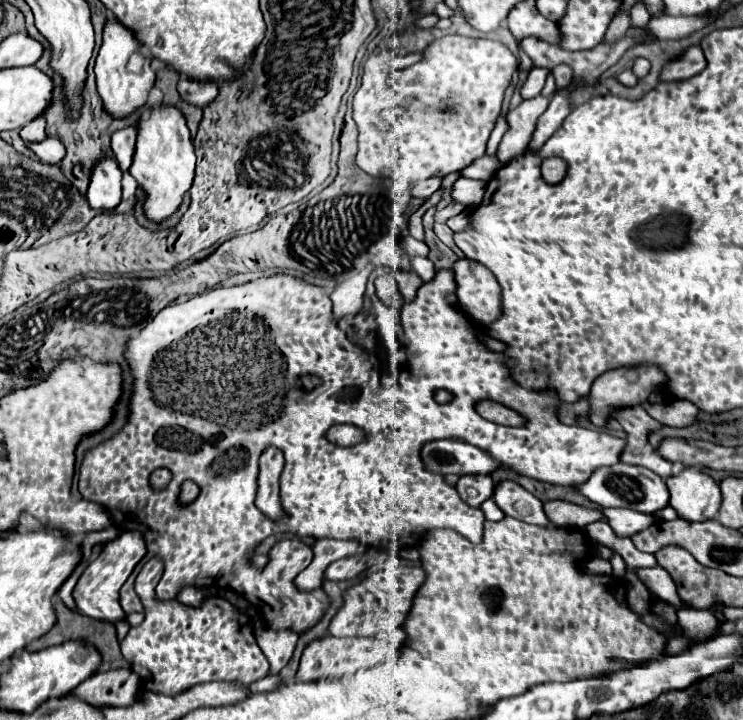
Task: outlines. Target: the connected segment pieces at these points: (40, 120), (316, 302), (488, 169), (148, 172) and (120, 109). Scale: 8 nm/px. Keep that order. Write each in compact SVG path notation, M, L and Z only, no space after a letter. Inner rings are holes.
M37 116L37 120L33 120L31 124L27 124L23 130L21 130L21 138L27 140L27 142L39 142L39 140L45 140L45 118L43 116Z
M439 270L435 280L423 284L417 292L417 298L403 306L401 322L405 340L400 349L405 352L407 360L401 370L401 386L397 390L387 390L381 386L379 360L359 346L351 344L337 328L337 324L333 322L333 310L327 290L305 284L299 278L285 274L259 278L243 286L215 288L201 296L193 296L183 304L169 304L153 318L151 324L141 330L139 336L127 342L125 356L135 374L135 392L131 398L129 422L115 438L85 454L79 474L79 492L85 500L101 504L109 512L113 526L117 526L119 530L137 530L139 526L143 528L141 532L147 542L147 554L121 588L121 606L127 614L143 612L145 606L143 624L131 628L121 642L121 652L131 670L137 672L141 688L177 696L189 686L201 682L219 680L247 686L249 682L261 680L269 674L267 658L257 646L249 618L243 616L235 606L231 606L229 601L217 596L207 597L201 603L201 608L183 606L179 600L173 600L175 592L183 586L209 588L215 582L221 588L233 588L243 598L255 604L255 608L273 630L293 630L295 634L305 634L325 616L331 604L325 590L315 588L310 592L302 592L295 586L297 574L311 564L313 552L309 546L305 546L303 542L277 542L269 550L269 562L265 568L255 568L249 564L251 550L267 536L291 532L299 538L311 536L357 540L363 546L379 548L391 540L401 538L405 532L423 536L427 530L449 528L459 532L473 544L481 542L485 522L481 508L465 504L457 496L457 490L447 484L443 476L439 476L441 500L423 500L421 492L427 492L425 484L437 484L437 474L425 470L421 456L417 456L417 462L413 462L415 468L403 466L403 462L387 456L385 450L391 442L395 442L395 438L415 438L415 450L419 452L427 442L441 438L475 444L519 474L561 486L581 484L591 476L595 468L617 464L619 454L621 462L625 462L623 456L629 454L629 446L625 444L625 440L613 438L605 432L561 424L555 414L555 394L551 390L533 392L511 380L511 370L505 360L501 360L503 354L487 350L477 340L477 326L463 312L447 306L445 296L449 292L455 292L455 288L457 286L453 280L453 272ZM301 374L319 376L321 386L311 392L295 388L295 382ZM439 388L445 388L453 394L453 400L449 404L435 402L433 396ZM483 398L515 408L527 420L527 424L509 428L483 420L473 408L475 402ZM343 422L365 430L365 442L349 448L339 448L323 442L323 434L327 432L327 428ZM267 446L277 446L279 450L283 450L285 456L279 494L283 516L279 520L263 516L263 512L255 506L259 472L257 460ZM157 468L167 468L173 474L169 484L161 490L155 490L149 484L149 476ZM185 478L193 480L201 488L201 494L189 506L177 506L179 486ZM153 556L161 556L165 560L165 574L157 586L157 598L155 573L163 573L164 564L162 559Z
M481 156L477 160L473 160L473 164L469 164L469 168L465 168L461 172L463 178L473 178L473 180L485 180L489 182L491 176L501 168L501 162L495 156Z
M173 106L153 108L149 120L139 120L137 128L139 128L137 148L133 154L133 164L129 166L127 172L137 180L137 186L145 194L143 212L147 220L163 222L179 210L185 194L193 184L195 152L193 152L191 134L183 114Z
M115 18L107 22L105 32L103 32L103 44L99 48L97 62L95 62L95 76L97 76L97 90L103 100L103 108L113 118L127 118L135 114L139 108L147 104L149 94L155 88L155 72L149 66L151 58L147 56L143 58L143 68L139 74L131 72L127 66L131 56L139 52L139 46L141 44L137 42L135 34L129 28L123 28L123 24L119 24Z

